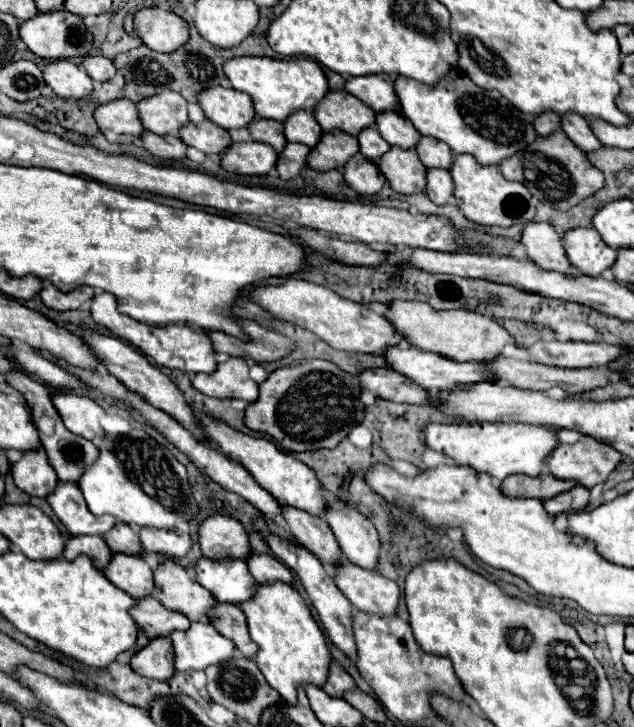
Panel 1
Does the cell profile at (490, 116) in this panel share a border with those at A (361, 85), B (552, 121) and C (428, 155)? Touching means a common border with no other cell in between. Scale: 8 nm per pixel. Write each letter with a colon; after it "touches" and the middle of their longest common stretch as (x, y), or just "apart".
A: touches (396, 94)
B: touches (535, 127)
C: touches (440, 141)

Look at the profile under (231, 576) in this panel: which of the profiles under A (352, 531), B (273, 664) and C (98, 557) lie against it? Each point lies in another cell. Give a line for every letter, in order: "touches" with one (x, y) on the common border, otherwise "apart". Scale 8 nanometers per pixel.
A: apart
B: touches (251, 597)
C: apart

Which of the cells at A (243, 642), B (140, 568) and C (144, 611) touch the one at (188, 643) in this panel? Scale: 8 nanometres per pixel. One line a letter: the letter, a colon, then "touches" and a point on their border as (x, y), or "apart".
A: touches (224, 636)
B: apart
C: touches (181, 629)

